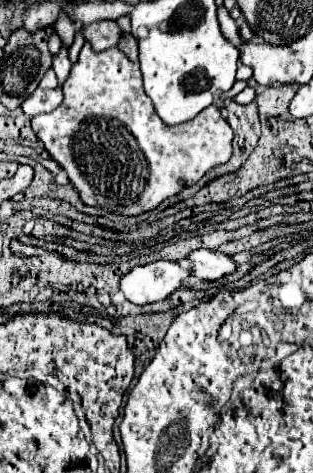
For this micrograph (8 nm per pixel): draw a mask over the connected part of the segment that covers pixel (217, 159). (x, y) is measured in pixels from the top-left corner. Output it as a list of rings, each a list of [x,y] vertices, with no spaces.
[[[84,44],[62,90],[62,104],[54,112],[34,116],[32,130],[48,154],[66,170],[72,186],[78,190],[80,200],[86,206],[96,206],[120,216],[150,212],[166,198],[172,198],[184,188],[196,184],[210,168],[226,164],[232,156],[232,128],[214,104],[204,108],[196,118],[182,122],[184,124],[164,124],[156,114],[154,102],[144,92],[140,64],[130,62],[118,48],[94,52],[90,44]]]

